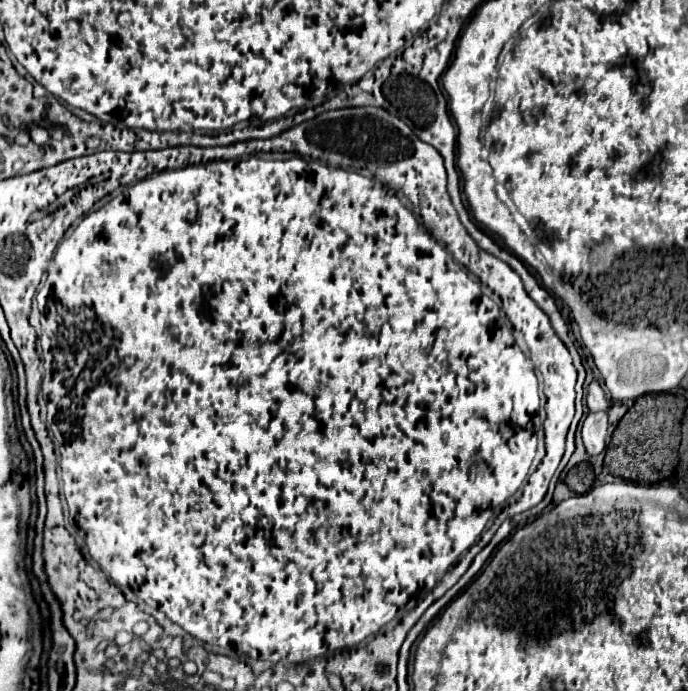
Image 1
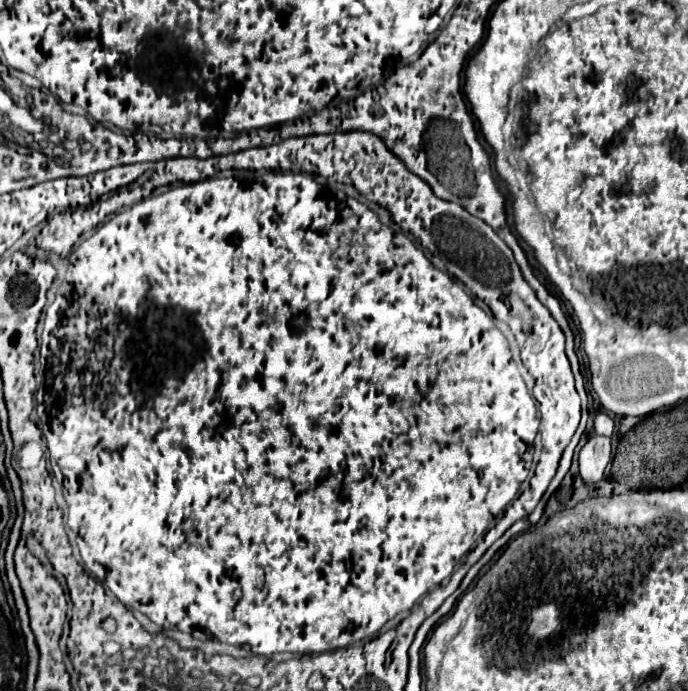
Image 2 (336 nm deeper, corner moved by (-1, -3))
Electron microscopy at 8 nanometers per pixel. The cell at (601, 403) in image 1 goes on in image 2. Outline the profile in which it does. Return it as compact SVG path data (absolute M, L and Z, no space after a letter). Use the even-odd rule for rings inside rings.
M606 413L596 415L594 427L596 427L596 433L600 433L604 437L612 437L612 433L614 433L614 421Z

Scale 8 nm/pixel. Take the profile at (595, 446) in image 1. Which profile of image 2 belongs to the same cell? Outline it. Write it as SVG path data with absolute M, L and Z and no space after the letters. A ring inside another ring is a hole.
M596 435L580 449L580 477L586 485L594 485L604 477L604 469L610 463L610 439Z

